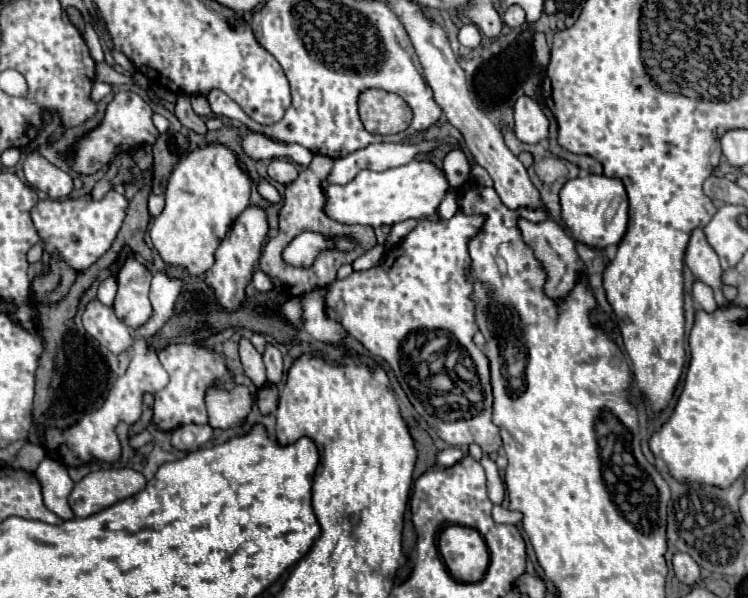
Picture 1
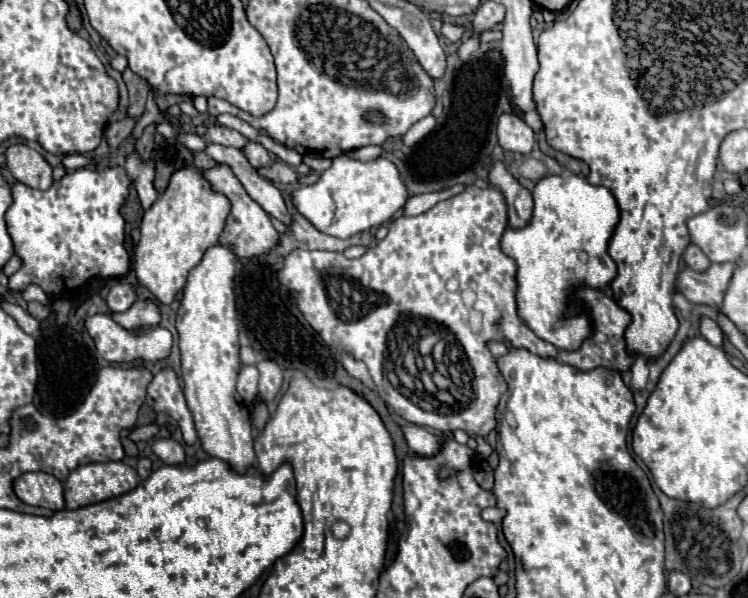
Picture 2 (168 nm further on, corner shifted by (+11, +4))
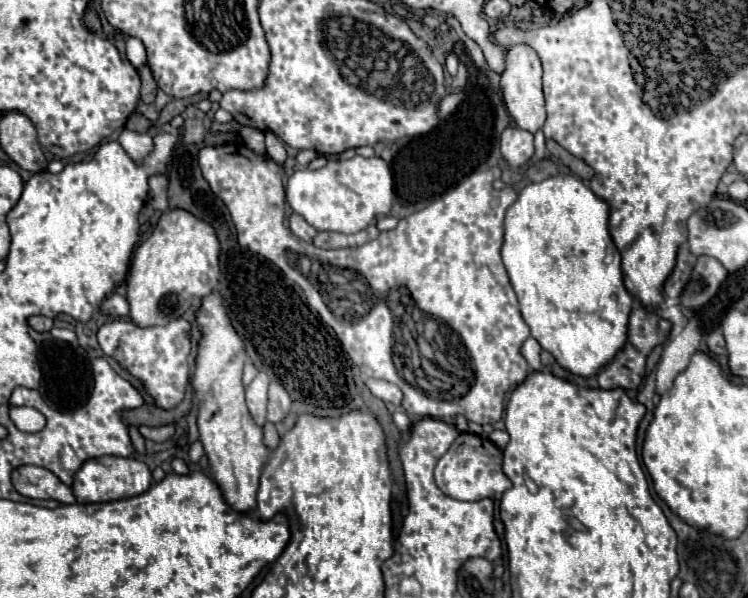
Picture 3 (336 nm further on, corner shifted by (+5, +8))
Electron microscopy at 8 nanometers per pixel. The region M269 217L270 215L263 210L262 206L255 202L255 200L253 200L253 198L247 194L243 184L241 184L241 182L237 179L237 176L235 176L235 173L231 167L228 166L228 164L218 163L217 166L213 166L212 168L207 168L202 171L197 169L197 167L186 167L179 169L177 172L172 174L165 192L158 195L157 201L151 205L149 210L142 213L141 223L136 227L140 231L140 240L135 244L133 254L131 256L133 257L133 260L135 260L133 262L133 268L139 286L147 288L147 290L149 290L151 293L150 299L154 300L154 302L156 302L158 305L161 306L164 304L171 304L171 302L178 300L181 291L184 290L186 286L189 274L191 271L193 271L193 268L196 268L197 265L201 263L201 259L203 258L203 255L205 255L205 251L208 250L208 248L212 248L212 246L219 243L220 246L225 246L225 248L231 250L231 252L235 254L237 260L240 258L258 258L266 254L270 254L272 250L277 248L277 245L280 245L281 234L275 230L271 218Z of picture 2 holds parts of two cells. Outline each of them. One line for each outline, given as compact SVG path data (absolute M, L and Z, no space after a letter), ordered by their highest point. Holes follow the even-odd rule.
M218 163L217 166L202 170L201 175L209 182L213 192L223 194L231 204L231 211L225 220L225 227L218 241L220 246L231 250L239 260L240 258L258 258L270 254L277 248L277 245L280 245L281 234L273 227L270 215L247 194L243 184L237 179L228 164Z
M186 167L172 174L165 192L158 195L157 201L149 210L142 213L141 223L136 227L140 231L140 240L135 244L131 255L135 260L133 268L137 282L139 286L149 290L150 299L160 306L178 300L186 286L189 274L201 263L205 251L218 244L230 211L229 200L223 194L213 192L209 182L205 180L197 167Z

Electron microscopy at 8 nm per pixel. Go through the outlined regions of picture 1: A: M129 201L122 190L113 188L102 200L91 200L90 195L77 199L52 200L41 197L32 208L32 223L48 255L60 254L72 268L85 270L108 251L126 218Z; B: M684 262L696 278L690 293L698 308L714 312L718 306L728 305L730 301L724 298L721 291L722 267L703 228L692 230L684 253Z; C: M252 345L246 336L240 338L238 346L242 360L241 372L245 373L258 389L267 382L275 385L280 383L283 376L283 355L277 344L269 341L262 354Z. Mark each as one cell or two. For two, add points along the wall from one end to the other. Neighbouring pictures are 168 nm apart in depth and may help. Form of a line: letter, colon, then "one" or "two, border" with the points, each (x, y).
A: one
B: two, border (696, 279), (701, 279), (712, 288), (715, 302), (718, 305)
C: two, border (262, 354), (264, 368), (267, 381)

